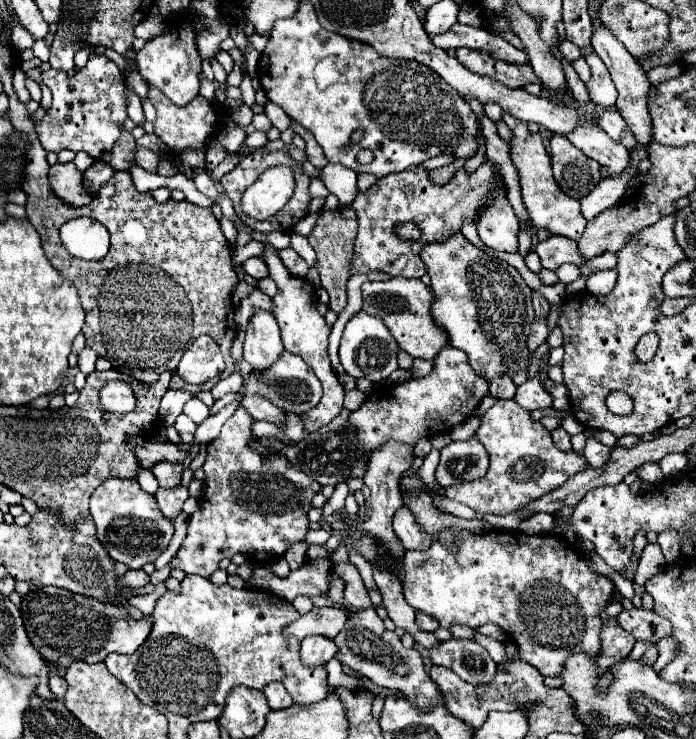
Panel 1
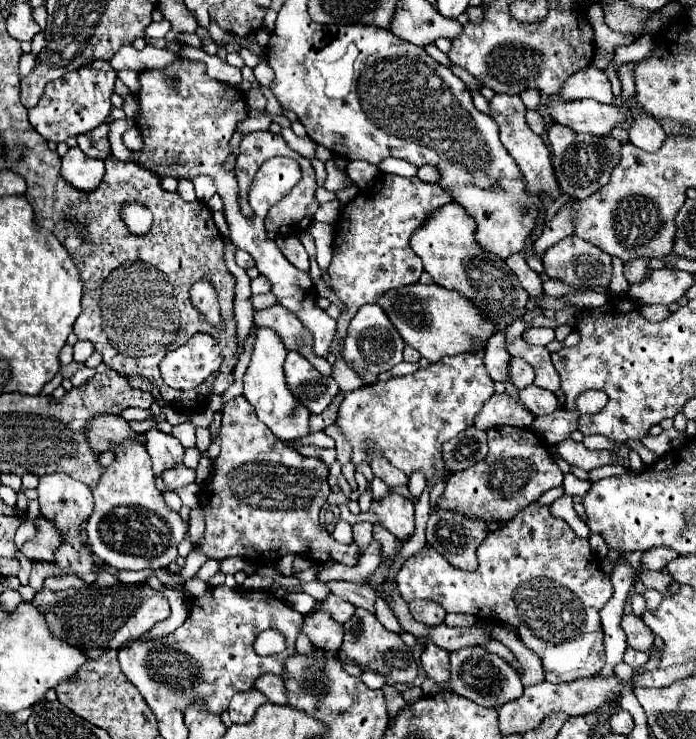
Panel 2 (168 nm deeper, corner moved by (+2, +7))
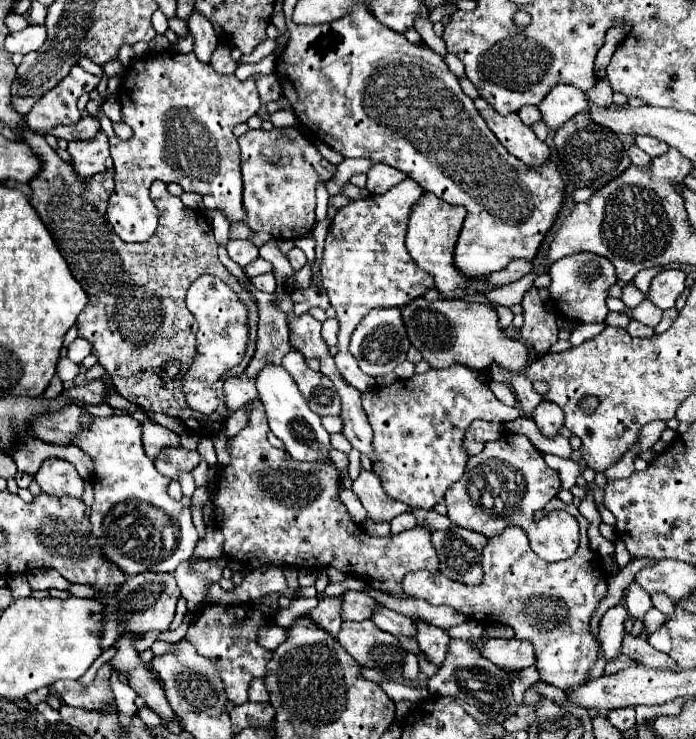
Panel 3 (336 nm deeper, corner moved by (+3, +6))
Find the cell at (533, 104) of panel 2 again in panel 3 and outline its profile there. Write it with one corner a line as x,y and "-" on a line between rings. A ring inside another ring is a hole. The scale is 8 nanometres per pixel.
524,106
524,108
520,108
520,110
518,110
518,116
520,116
522,122
528,124
528,126
532,126
532,124
536,124
536,122
540,120
540,112
538,112
536,106

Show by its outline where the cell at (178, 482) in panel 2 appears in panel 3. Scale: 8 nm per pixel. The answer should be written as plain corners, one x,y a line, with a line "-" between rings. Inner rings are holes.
176,446
176,448
168,448
168,450
160,452
154,460
154,466
164,476
178,480
178,472
182,472
182,470
190,472
194,466
198,466
198,462
200,462
200,454
196,450

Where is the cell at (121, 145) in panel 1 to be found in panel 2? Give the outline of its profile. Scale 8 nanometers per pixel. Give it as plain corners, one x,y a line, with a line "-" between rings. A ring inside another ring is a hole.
101,123
97,129
91,133
79,135
77,143
81,151
87,157
97,157
97,159
107,159
111,155
111,143
109,143
109,127
111,123

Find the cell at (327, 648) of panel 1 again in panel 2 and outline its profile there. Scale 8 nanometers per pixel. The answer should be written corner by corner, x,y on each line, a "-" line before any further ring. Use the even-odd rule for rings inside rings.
315,611
311,617
305,617
303,633
317,649
331,653
337,653
343,641
343,625
335,623
329,613
321,611

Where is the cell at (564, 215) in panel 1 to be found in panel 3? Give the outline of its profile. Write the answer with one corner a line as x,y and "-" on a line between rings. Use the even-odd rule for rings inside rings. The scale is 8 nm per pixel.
476,98
474,100
476,110
486,120
488,128
494,132
494,136
500,140
500,144
518,160
522,160
528,166
540,166
546,162
550,150
548,146
536,138
530,126
526,126
518,114
500,116
492,106
486,104
486,100

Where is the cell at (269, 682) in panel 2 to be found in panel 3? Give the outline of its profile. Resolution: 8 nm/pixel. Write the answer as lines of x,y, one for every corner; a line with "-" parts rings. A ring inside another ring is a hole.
256,678
256,680
250,682
248,700
250,702
268,702
268,692
266,692
266,686
264,686
262,678

